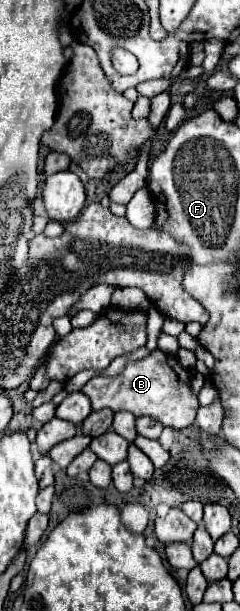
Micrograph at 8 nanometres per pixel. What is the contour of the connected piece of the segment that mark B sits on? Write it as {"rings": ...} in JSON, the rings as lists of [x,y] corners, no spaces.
{"rings":[[[156,349],[152,355],[144,357],[142,363],[130,363],[120,375],[96,375],[84,387],[82,393],[90,399],[92,409],[100,411],[104,407],[112,411],[130,411],[136,417],[150,415],[160,419],[166,427],[184,429],[196,419],[198,399],[190,391],[190,371],[184,369],[176,357]]]}

